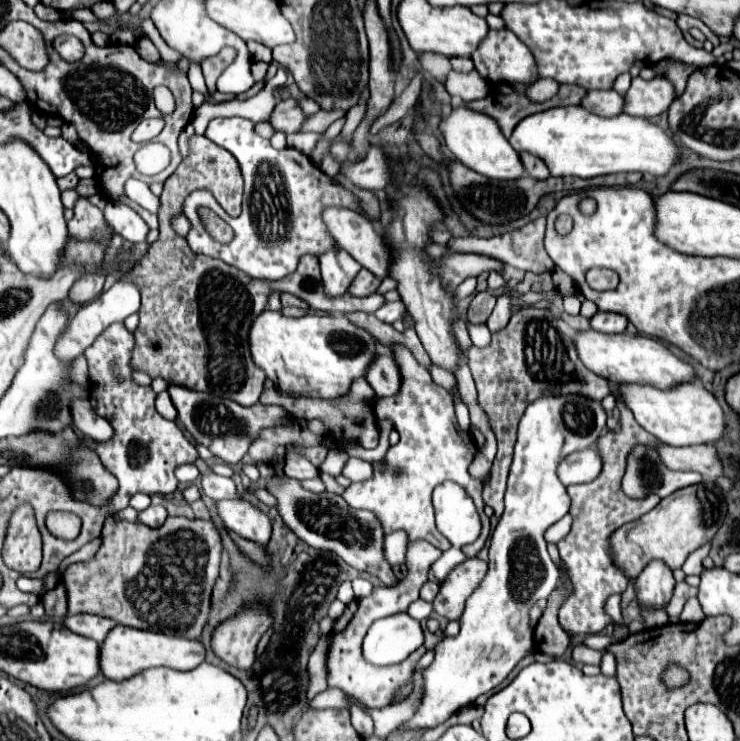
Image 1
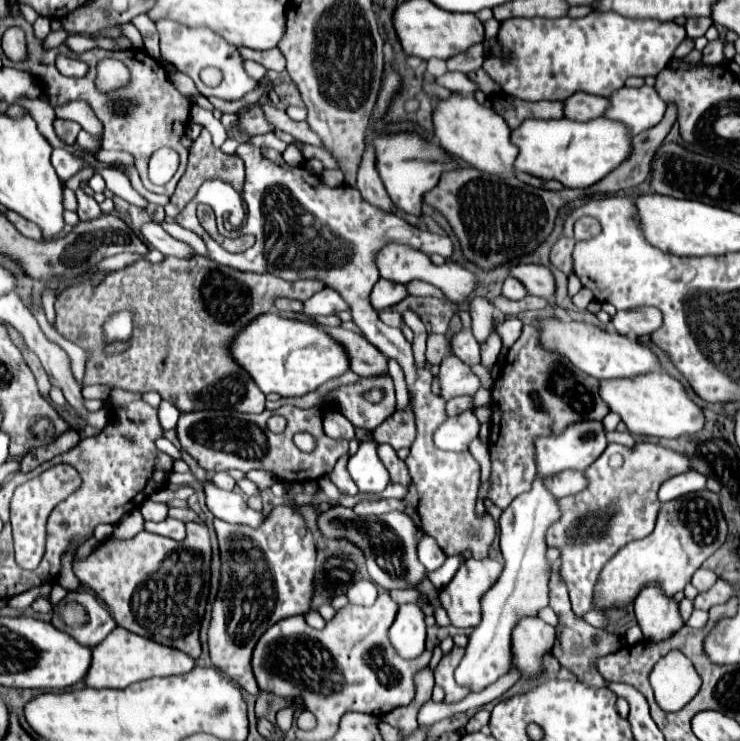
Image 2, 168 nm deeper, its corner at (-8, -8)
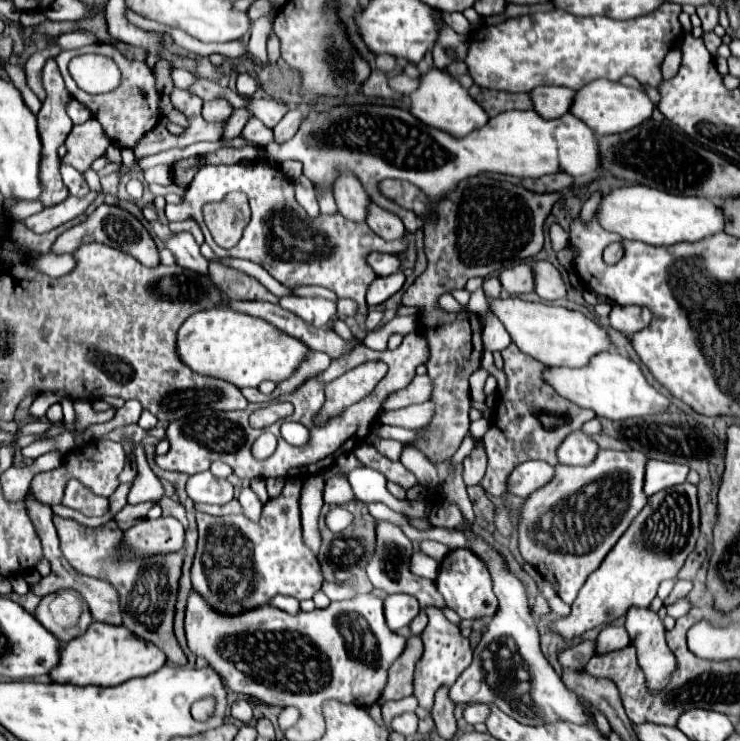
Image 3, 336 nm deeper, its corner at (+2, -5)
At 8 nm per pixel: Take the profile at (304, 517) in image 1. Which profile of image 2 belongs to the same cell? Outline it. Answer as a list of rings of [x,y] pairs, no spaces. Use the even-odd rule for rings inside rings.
[[[332,506],[326,512],[320,514],[316,520],[318,528],[324,538],[328,540],[348,540],[354,546],[358,546],[368,562],[368,574],[374,580],[374,584],[382,586],[384,590],[394,588],[414,588],[426,574],[424,566],[416,558],[416,526],[412,526],[412,520],[406,514],[400,512],[388,512],[382,516],[358,516],[352,508],[344,506]]]

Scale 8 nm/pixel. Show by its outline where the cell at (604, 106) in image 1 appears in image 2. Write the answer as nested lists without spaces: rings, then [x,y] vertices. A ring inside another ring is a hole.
[[[572,94],[572,98],[566,100],[564,110],[568,110],[566,118],[588,122],[588,120],[594,120],[594,118],[602,118],[608,108],[610,108],[610,100],[604,98],[604,96]]]

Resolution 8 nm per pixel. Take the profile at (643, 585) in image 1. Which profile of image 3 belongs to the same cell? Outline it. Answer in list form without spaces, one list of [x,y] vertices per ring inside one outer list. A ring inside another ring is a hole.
[[[630,609],[626,613],[626,631],[630,643],[636,647],[638,665],[646,673],[648,687],[658,691],[666,685],[668,675],[676,667],[674,653],[664,639],[664,625],[660,617],[650,609]]]

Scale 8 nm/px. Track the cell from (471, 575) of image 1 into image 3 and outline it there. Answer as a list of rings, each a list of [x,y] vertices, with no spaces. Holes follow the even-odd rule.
[[[454,549],[444,557],[444,561],[440,563],[436,587],[446,599],[446,605],[454,609],[462,619],[472,619],[472,617],[490,619],[498,609],[498,599],[492,591],[490,573],[486,565],[470,549]]]

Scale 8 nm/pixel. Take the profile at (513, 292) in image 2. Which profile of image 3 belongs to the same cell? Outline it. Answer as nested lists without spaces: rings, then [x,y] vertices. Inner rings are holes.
[[[520,263],[512,269],[500,273],[500,283],[510,295],[532,293],[534,291],[534,271],[530,263]]]

